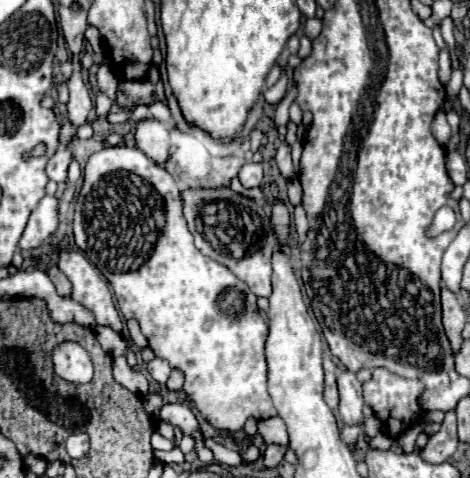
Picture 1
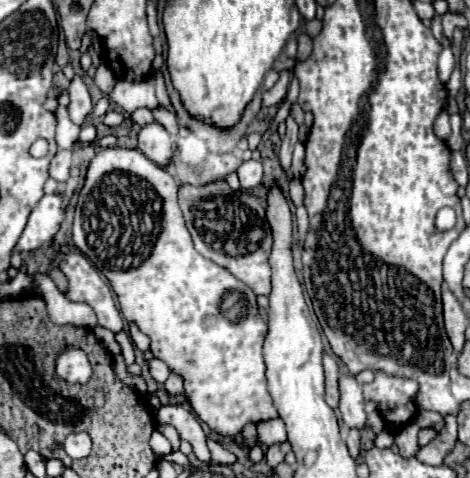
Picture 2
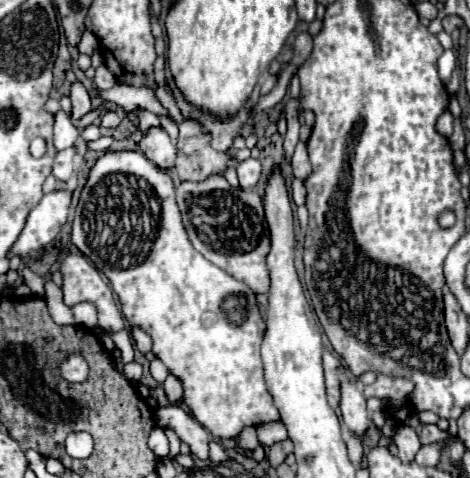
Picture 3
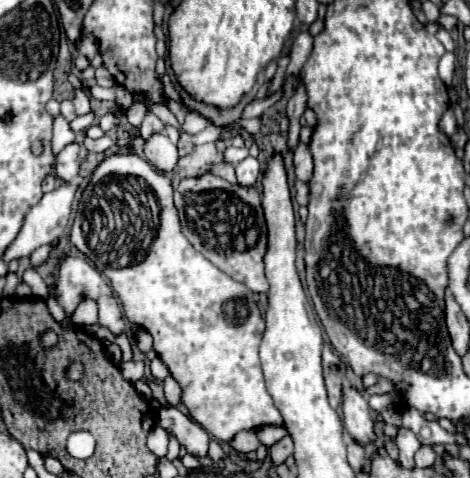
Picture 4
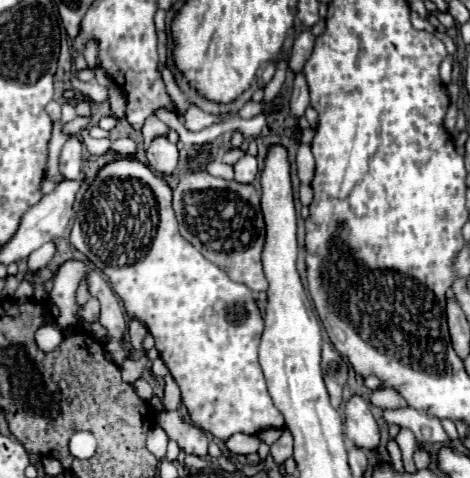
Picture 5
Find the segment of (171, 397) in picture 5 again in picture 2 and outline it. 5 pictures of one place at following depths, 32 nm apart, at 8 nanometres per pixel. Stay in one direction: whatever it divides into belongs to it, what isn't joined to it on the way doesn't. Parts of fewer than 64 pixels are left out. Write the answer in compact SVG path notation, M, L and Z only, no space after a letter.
M170 374L164 386L166 386L166 392L168 392L170 396L180 396L180 394L182 394L182 378L176 376L176 374Z

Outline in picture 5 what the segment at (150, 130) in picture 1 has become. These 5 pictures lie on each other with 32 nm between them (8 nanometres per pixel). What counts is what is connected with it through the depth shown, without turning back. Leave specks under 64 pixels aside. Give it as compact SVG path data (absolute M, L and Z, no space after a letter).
M158 136L152 140L152 144L146 152L146 158L154 172L160 172L164 176L170 176L176 172L178 150L174 144L170 144L170 140L166 136Z

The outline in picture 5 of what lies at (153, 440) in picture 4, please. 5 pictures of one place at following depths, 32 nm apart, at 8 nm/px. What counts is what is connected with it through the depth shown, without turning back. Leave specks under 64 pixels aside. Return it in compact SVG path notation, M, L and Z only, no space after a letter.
M154 426L148 432L148 450L156 456L156 458L164 458L166 456L166 446L168 446L168 436L160 426Z

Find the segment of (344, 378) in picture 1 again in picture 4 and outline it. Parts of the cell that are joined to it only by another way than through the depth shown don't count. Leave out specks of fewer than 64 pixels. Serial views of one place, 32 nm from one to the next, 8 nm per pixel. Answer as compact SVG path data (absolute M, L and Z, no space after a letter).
M344 384L342 410L344 410L344 428L350 434L350 438L362 446L372 444L376 440L376 434L374 434L374 420L370 416L368 402L350 384Z

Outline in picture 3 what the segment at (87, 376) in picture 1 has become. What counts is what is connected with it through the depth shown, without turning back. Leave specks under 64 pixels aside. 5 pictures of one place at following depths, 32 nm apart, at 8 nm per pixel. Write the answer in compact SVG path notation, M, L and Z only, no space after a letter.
M74 356L62 364L62 376L68 382L84 382L88 376L88 364L82 356Z

